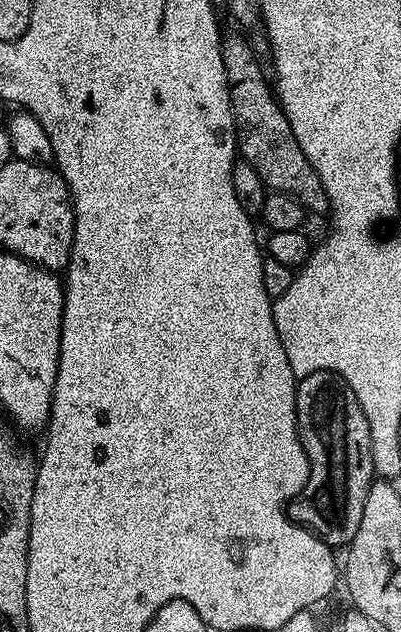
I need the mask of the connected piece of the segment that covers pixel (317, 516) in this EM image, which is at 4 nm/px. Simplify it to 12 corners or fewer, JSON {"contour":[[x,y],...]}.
{"contour":[[334,372],[297,381],[310,467],[297,523],[349,545],[376,476],[368,418]]}

